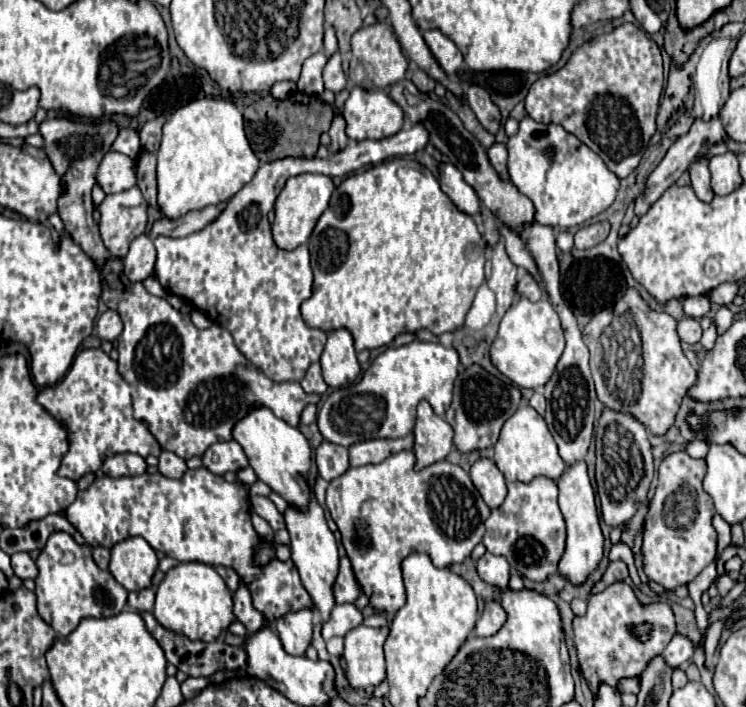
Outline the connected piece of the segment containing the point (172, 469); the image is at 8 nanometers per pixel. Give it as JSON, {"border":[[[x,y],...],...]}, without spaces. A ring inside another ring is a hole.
{"border":[[[163,450],[161,454],[159,454],[159,472],[163,474],[163,476],[167,476],[167,478],[181,478],[183,474],[185,474],[185,470],[187,470],[187,466],[185,466],[185,460],[183,458],[179,458],[177,454],[173,454],[173,452],[167,452],[167,450]]]}

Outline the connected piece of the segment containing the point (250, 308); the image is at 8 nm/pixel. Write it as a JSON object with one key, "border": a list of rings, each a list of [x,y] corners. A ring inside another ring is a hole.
{"border":[[[415,124],[413,128],[401,130],[389,138],[351,142],[345,150],[331,154],[325,160],[285,158],[261,164],[253,180],[227,202],[227,208],[213,224],[183,238],[157,236],[153,240],[157,248],[157,280],[171,294],[177,294],[179,298],[193,302],[199,310],[209,312],[211,322],[225,326],[233,334],[235,346],[265,376],[277,382],[299,382],[309,364],[319,362],[327,334],[323,330],[309,328],[299,312],[301,302],[311,296],[313,284],[307,244],[301,244],[291,252],[277,248],[271,238],[267,212],[273,208],[289,176],[303,172],[325,174],[331,178],[347,176],[363,166],[379,164],[393,156],[415,154],[417,150],[423,150],[427,142],[427,128],[423,124]]]}

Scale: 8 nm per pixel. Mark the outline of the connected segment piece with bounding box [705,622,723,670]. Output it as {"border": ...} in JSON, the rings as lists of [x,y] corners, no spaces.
{"border":[[[723,622],[713,624],[713,626],[709,628],[707,640],[705,640],[705,666],[711,670],[714,669],[715,648],[717,648],[719,636],[721,636],[721,628],[723,628]]]}

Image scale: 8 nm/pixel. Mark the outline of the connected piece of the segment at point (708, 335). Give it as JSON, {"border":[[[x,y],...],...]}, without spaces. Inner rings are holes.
{"border":[[[711,318],[711,326],[703,332],[703,338],[701,338],[701,346],[705,348],[705,350],[709,350],[713,344],[715,344],[715,340],[717,340],[717,326],[715,326],[715,320]]]}

